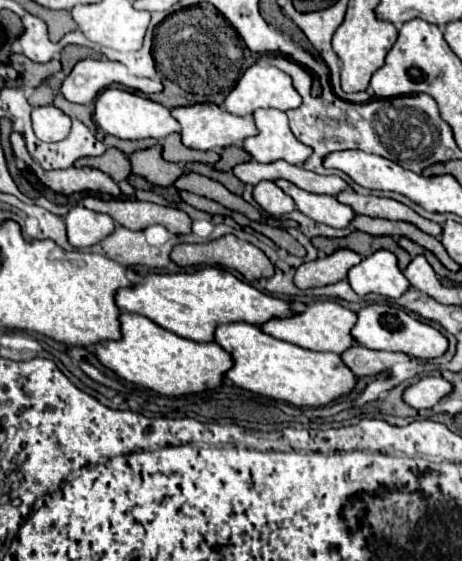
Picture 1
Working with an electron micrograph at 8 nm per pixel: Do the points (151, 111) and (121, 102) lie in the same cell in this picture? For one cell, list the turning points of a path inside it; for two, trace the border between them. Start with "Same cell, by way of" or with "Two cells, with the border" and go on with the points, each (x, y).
Same cell, by way of (134, 113)

